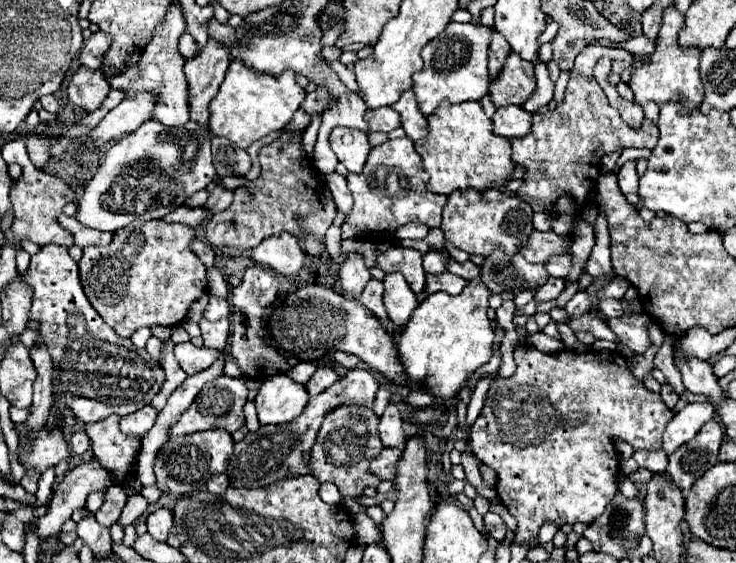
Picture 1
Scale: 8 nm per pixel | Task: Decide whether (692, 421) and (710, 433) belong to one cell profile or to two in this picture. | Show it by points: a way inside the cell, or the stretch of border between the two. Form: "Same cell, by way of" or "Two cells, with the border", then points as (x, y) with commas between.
Two cells, with the border (669, 456), (679, 450), (680, 447), (683, 447), (688, 441), (691, 441), (708, 421), (715, 418)

